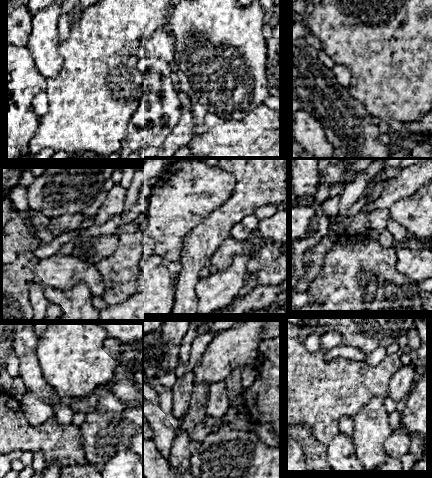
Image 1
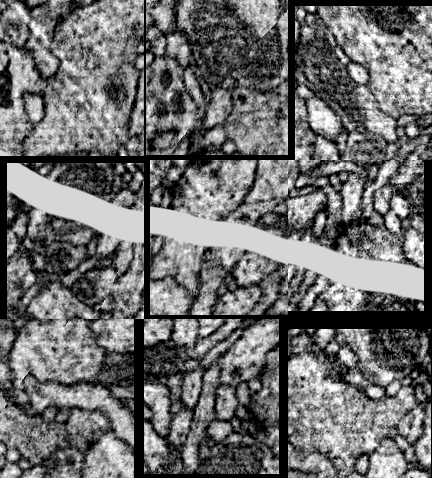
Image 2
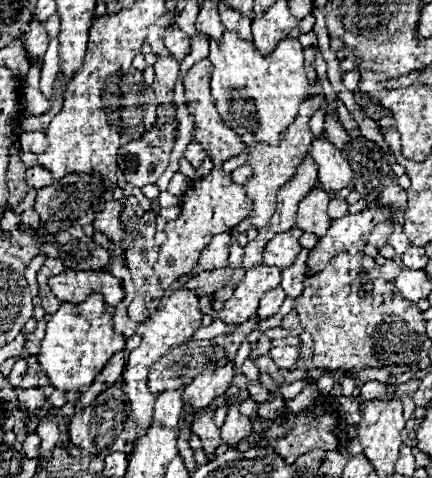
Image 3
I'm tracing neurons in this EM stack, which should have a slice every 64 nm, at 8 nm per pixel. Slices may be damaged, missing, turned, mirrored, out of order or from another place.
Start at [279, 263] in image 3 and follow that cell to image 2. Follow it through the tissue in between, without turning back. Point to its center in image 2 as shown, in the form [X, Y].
[300, 211]

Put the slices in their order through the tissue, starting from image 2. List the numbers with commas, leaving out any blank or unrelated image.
2, 1, 3

